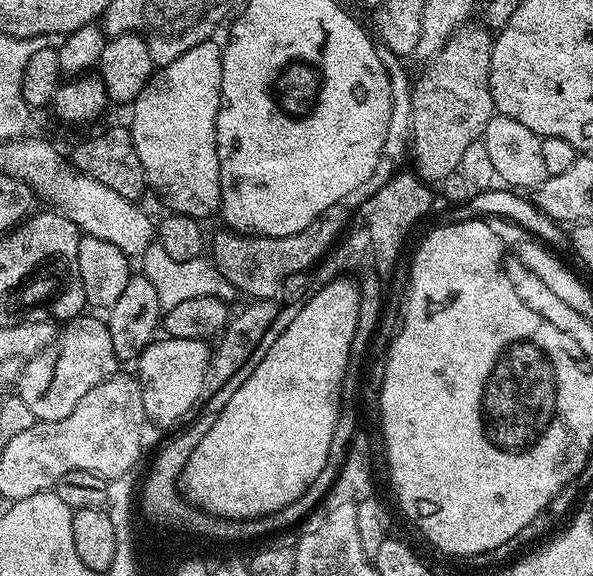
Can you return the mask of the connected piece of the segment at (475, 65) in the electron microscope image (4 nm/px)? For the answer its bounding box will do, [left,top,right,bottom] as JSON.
[410,21,496,185]

